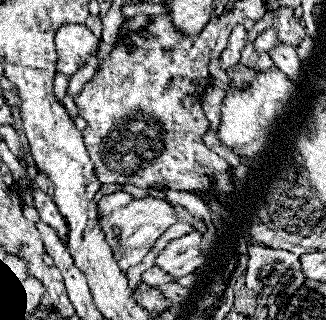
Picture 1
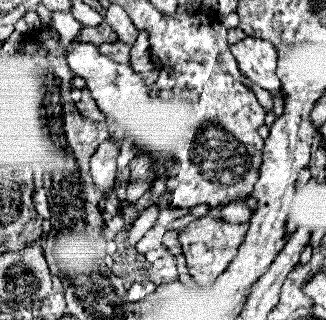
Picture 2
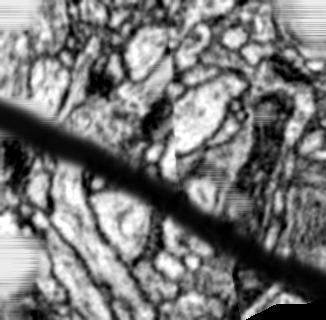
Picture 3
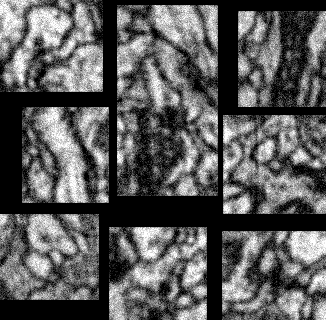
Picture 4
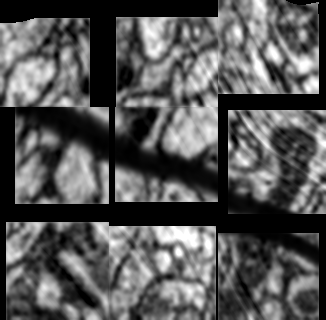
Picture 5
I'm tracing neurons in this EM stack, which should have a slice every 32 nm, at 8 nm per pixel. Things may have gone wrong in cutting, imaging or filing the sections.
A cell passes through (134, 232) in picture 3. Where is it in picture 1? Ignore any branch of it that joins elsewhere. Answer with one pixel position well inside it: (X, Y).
(145, 218)

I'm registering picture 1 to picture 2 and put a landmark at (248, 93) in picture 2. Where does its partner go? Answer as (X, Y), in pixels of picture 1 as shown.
(90, 83)

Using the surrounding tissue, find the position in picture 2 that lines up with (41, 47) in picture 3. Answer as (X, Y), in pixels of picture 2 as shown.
(268, 34)

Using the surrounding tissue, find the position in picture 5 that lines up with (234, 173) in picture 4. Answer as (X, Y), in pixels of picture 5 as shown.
(216, 81)

